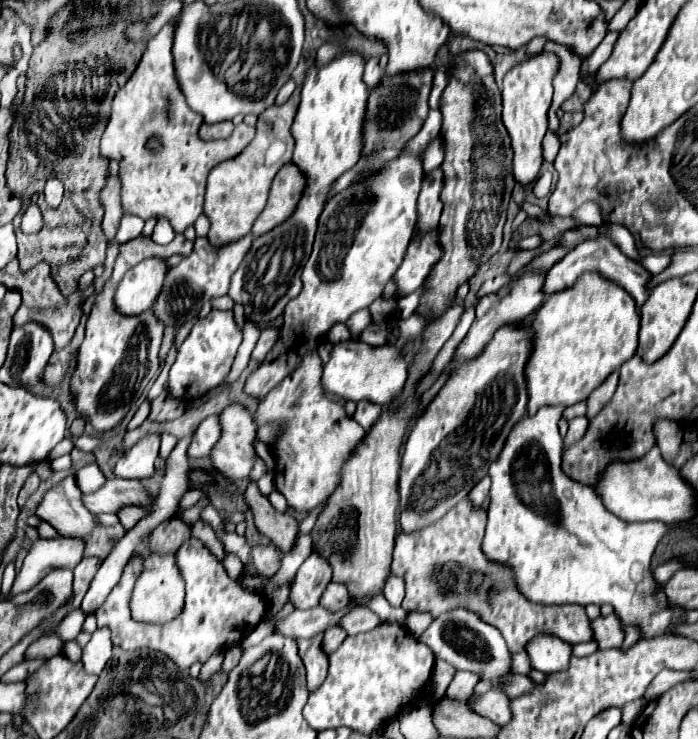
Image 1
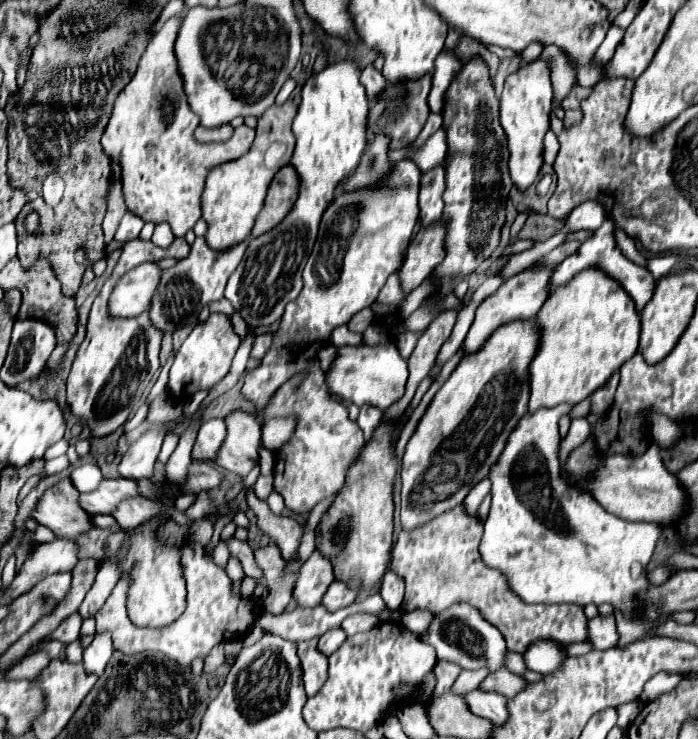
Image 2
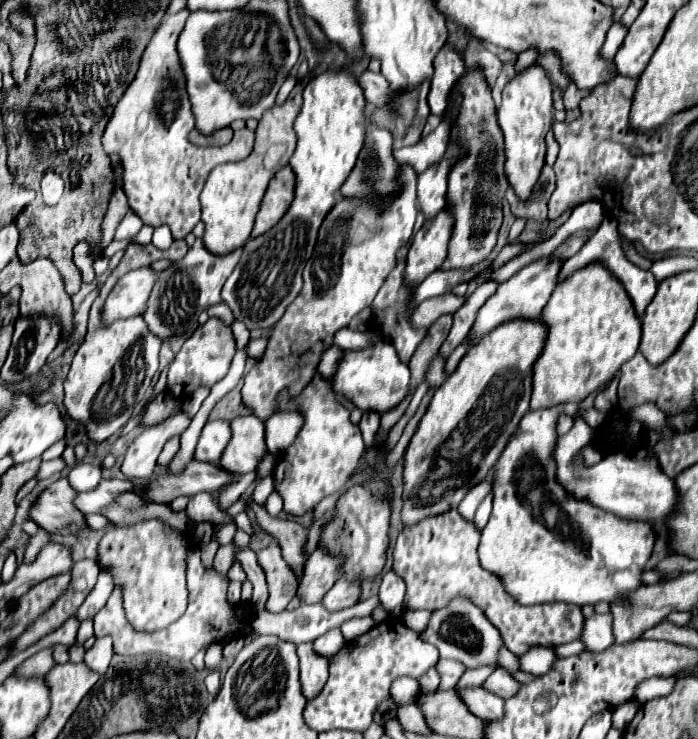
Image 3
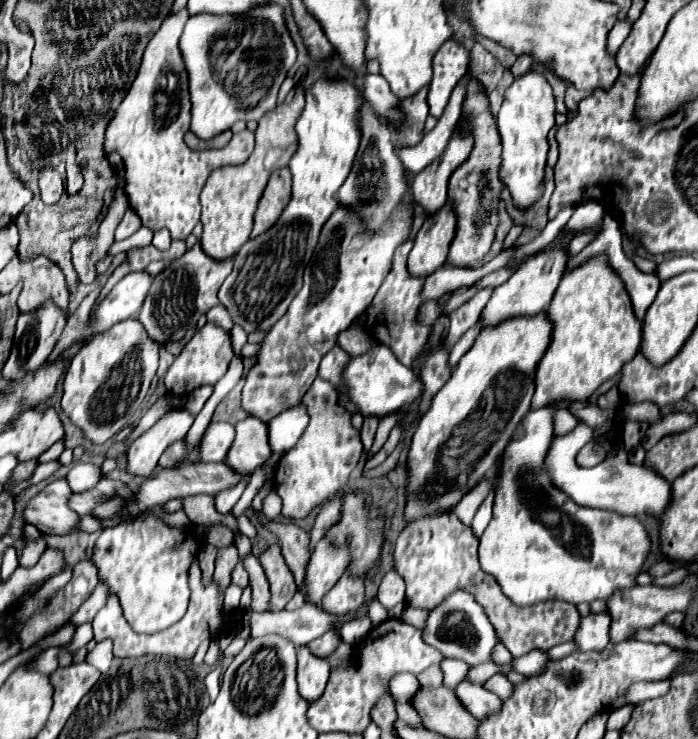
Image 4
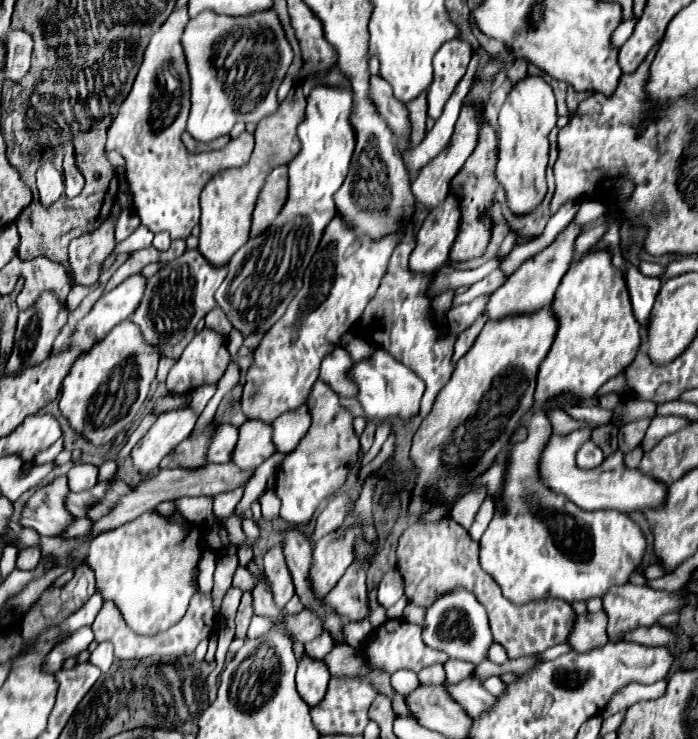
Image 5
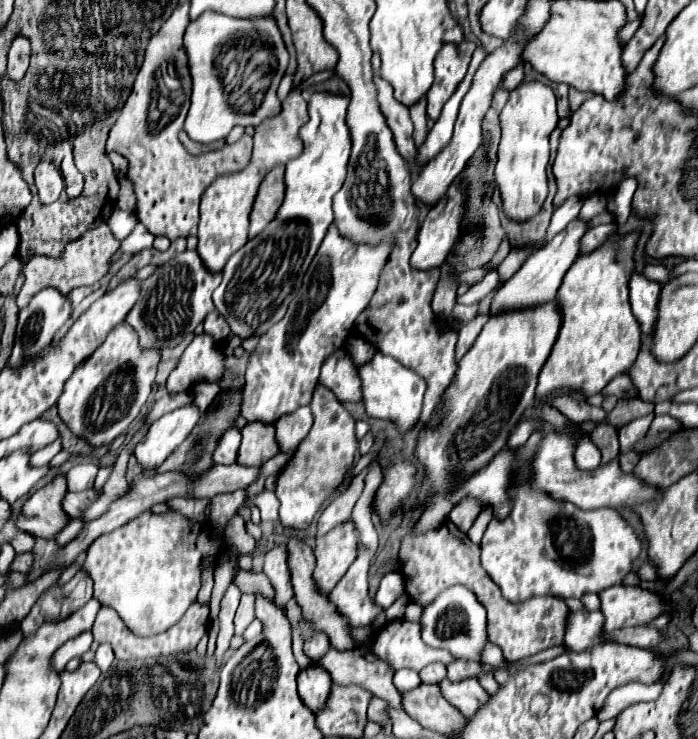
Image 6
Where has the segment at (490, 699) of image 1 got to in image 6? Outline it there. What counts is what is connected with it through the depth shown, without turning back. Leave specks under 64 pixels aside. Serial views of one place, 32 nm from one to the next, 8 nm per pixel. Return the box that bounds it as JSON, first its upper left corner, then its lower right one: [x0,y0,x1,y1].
[440,678,490,718]

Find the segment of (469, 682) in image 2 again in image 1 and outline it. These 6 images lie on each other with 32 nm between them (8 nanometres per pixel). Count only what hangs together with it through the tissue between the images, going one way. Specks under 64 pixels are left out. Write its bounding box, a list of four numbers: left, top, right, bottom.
[444,672,478,702]

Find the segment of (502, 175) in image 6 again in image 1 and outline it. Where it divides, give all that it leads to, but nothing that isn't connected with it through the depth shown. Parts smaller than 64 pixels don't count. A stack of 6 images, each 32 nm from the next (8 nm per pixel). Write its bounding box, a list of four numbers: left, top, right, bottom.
[502,52,560,184]

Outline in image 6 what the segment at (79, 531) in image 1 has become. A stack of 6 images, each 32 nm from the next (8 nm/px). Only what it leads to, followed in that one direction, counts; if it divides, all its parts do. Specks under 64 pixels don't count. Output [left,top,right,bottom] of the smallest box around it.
[18,474,70,538]

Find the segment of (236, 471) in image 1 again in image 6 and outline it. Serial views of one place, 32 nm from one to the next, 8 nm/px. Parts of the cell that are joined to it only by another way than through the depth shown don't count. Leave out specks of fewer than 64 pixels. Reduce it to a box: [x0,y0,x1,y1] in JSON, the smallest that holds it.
[236,422,280,466]

